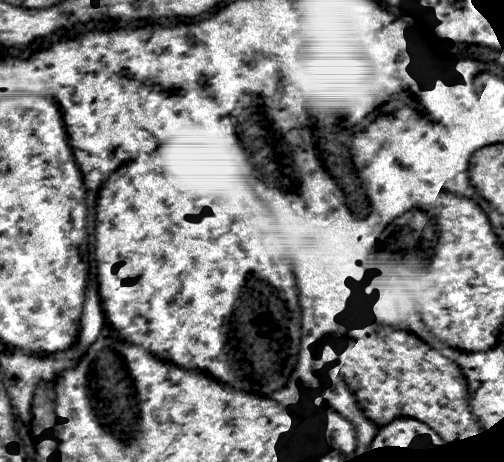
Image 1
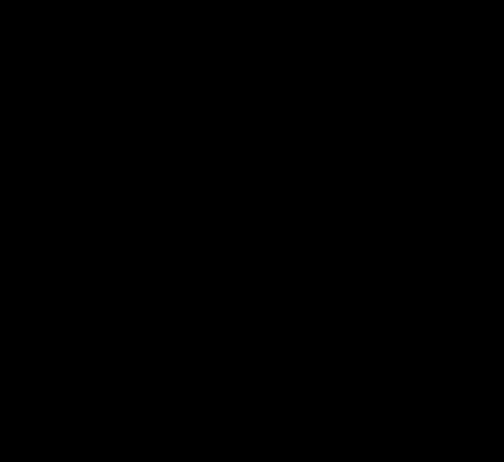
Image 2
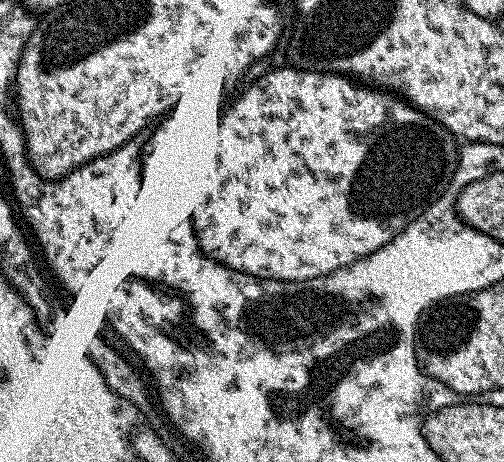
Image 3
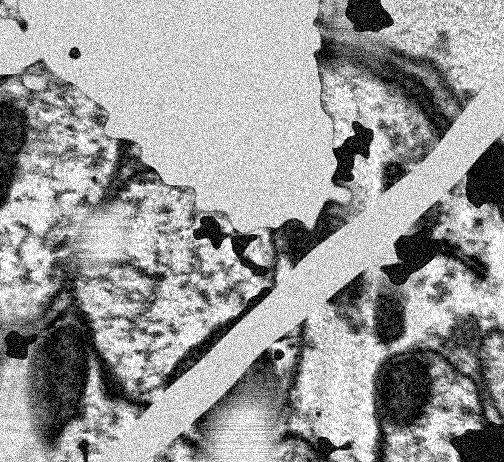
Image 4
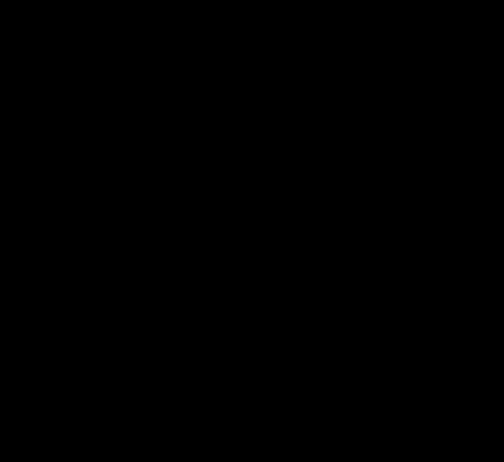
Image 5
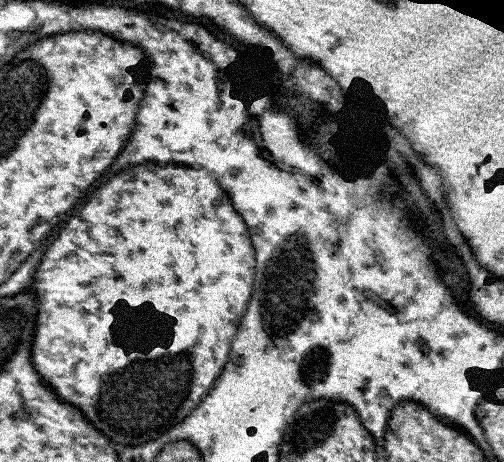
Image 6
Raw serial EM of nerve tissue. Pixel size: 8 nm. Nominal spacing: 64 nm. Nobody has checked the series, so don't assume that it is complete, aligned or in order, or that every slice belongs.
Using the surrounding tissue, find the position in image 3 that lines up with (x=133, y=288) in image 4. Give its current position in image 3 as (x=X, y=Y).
(x=291, y=118)

